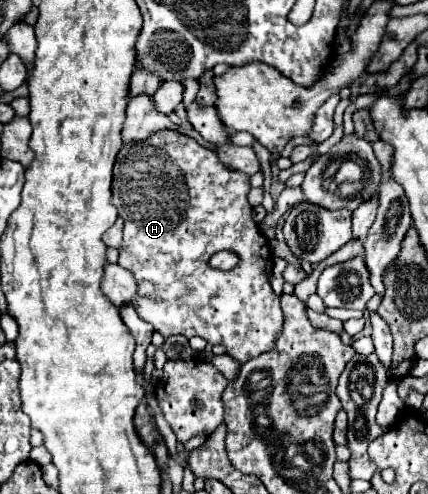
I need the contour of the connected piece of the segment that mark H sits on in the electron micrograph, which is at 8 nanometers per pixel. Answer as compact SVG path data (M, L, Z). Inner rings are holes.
M156 131L152 133L148 139L144 141L134 141L134 143L124 143L116 163L114 163L114 179L112 179L112 203L118 209L118 215L124 219L124 237L122 237L122 245L118 247L120 259L118 263L128 269L136 283L138 283L138 291L132 299L132 305L136 309L136 313L154 327L154 331L158 331L164 339L172 337L172 335L184 335L184 337L194 337L200 335L204 337L210 345L226 345L230 357L234 357L240 363L246 363L254 357L258 357L260 353L266 353L274 347L274 339L278 337L278 331L282 329L282 309L280 309L280 297L274 295L268 275L266 275L266 265L272 263L272 251L268 245L268 239L258 231L258 225L252 221L252 205L248 203L246 195L250 191L250 177L246 173L240 171L228 171L224 167L224 163L218 159L218 155L202 145L198 145L192 137L178 133L178 131ZM218 251L232 251L238 255L238 265L230 271L220 271L208 265L208 261L204 261L204 253L218 253Z

